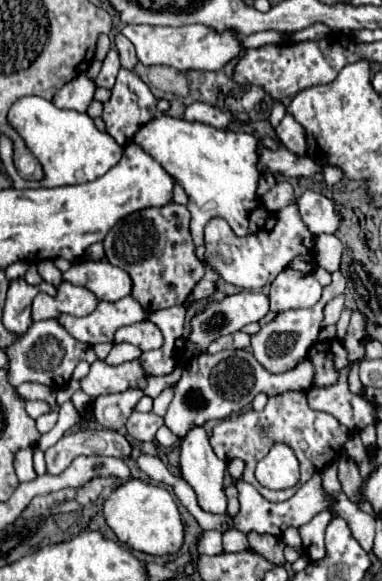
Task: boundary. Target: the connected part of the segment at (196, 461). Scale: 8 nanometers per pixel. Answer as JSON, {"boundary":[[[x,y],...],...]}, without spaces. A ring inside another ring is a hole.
{"boundary":[[[194,425],[188,431],[188,435],[182,439],[182,445],[180,445],[180,471],[182,471],[182,477],[190,483],[190,487],[196,491],[198,503],[204,511],[226,513],[226,495],[222,489],[224,469],[226,469],[226,463],[214,455],[206,429],[200,425]]]}

